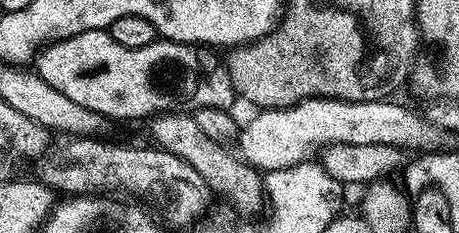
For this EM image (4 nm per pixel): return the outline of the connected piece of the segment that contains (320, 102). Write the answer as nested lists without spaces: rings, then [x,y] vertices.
[[[315,97],[304,99],[292,107],[261,110],[244,131],[239,132],[236,141],[240,149],[239,158],[254,170],[265,173],[309,162],[326,147],[324,150],[390,144],[404,151],[425,150],[424,147],[432,141],[426,121],[419,114],[410,113],[404,106],[390,102],[388,99],[352,102]]]

